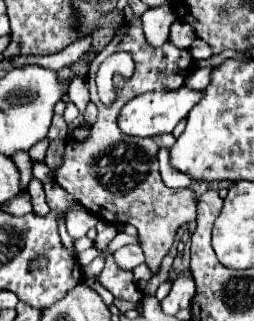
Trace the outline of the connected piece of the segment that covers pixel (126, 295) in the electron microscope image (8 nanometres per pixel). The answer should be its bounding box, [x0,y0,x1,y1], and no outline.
[98,252,142,302]

